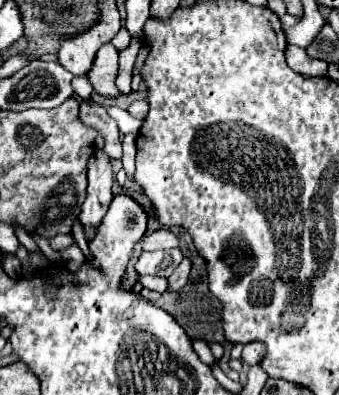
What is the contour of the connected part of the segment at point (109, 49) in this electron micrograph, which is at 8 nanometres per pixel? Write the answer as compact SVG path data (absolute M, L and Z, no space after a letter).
M112 44L102 46L92 70L88 72L88 80L98 94L106 98L116 98L120 96L120 90L116 88L116 74L118 74L118 52Z

